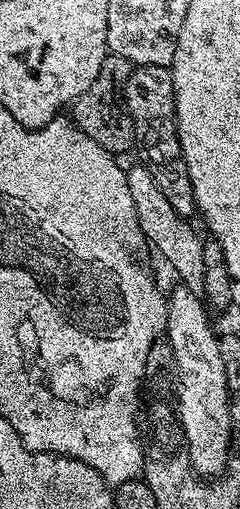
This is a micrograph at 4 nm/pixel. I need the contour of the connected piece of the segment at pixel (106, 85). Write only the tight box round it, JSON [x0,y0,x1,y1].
[72,54,136,154]

